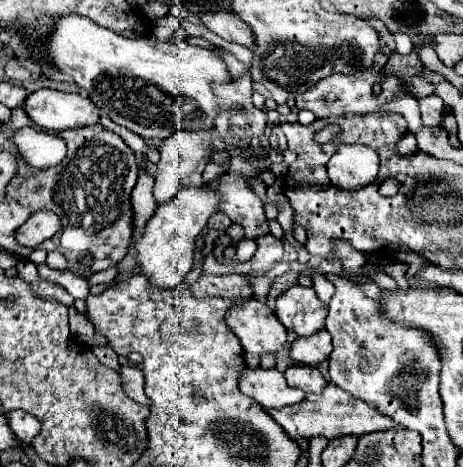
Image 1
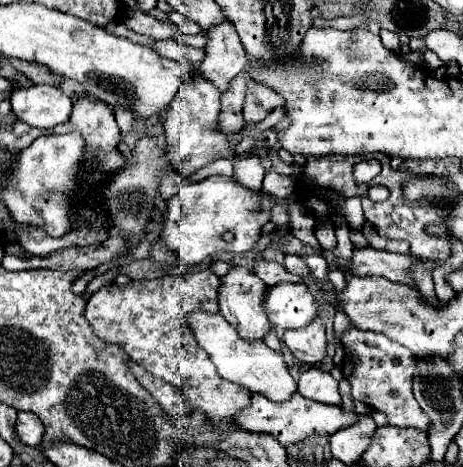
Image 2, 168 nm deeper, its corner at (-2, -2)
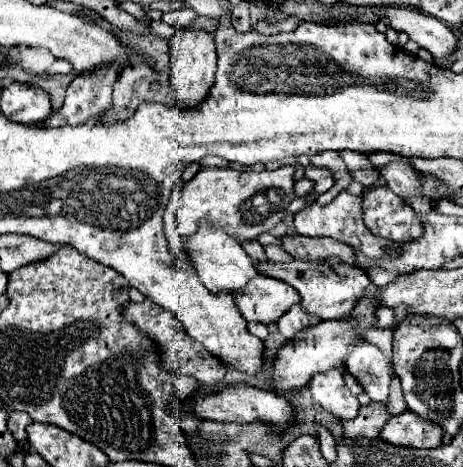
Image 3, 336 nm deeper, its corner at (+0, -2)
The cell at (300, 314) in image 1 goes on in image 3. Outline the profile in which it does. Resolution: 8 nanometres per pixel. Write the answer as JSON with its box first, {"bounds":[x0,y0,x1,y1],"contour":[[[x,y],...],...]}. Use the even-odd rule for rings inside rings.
{"bounds":[233,274,299,322],"contour":[[[255,274],[243,290],[233,292],[233,300],[247,322],[277,322],[293,304],[299,304],[297,290],[281,280]]]}

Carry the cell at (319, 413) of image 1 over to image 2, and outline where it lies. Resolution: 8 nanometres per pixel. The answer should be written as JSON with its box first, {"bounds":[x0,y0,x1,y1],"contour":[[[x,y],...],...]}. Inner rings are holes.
{"bounds":[237,392,359,446],"contour":[[[299,392],[283,404],[275,404],[275,402],[267,400],[265,396],[253,394],[251,406],[237,414],[237,424],[241,428],[245,428],[249,432],[257,432],[257,434],[271,434],[283,446],[293,446],[297,442],[303,442],[305,438],[311,438],[311,436],[331,436],[337,430],[347,428],[357,422],[359,422],[359,414],[343,412],[341,406],[329,406],[329,404],[319,404],[315,400],[305,400]]]}

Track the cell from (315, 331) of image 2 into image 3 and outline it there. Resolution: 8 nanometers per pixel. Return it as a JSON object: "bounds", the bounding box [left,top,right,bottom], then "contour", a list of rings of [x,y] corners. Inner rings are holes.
{"bounds":[277,304,321,338],"contour":[[[295,304],[277,320],[277,328],[285,338],[289,338],[293,336],[293,332],[297,332],[297,328],[309,328],[309,324],[319,324],[319,322],[321,322],[319,316],[313,316]]]}

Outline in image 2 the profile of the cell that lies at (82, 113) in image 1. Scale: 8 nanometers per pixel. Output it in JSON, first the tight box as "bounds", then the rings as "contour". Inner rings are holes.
{"bounds":[9,84,73,128],"contour":[[[51,84],[15,88],[9,100],[13,106],[11,112],[35,128],[53,128],[67,122],[73,106],[73,100],[61,88]]]}

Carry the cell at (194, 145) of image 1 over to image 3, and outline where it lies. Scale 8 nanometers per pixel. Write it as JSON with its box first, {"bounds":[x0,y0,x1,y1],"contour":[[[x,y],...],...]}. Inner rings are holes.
{"bounds":[171,28,217,108],"contour":[[[181,28],[175,32],[175,36],[171,38],[171,84],[175,86],[177,92],[177,102],[181,106],[189,106],[195,108],[197,104],[201,104],[201,100],[205,100],[209,88],[213,86],[213,72],[217,66],[217,54],[215,54],[215,40],[213,34],[205,32],[205,30],[189,30],[189,28]]]}

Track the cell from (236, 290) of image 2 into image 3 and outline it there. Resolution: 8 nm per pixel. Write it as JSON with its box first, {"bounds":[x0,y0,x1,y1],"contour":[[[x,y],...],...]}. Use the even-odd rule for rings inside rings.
{"bounds":[185,222,257,292],"contour":[[[201,222],[199,230],[185,240],[185,250],[195,266],[197,276],[211,292],[221,292],[221,290],[235,292],[237,288],[243,288],[249,282],[249,278],[257,274],[257,270],[253,268],[253,260],[245,254],[241,244],[225,230],[213,228],[209,222]]]}

